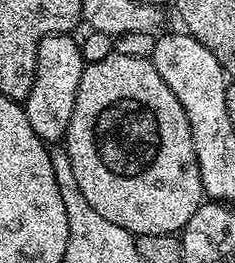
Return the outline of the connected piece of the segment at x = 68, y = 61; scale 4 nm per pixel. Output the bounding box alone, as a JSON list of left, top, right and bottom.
[24,34,86,143]

